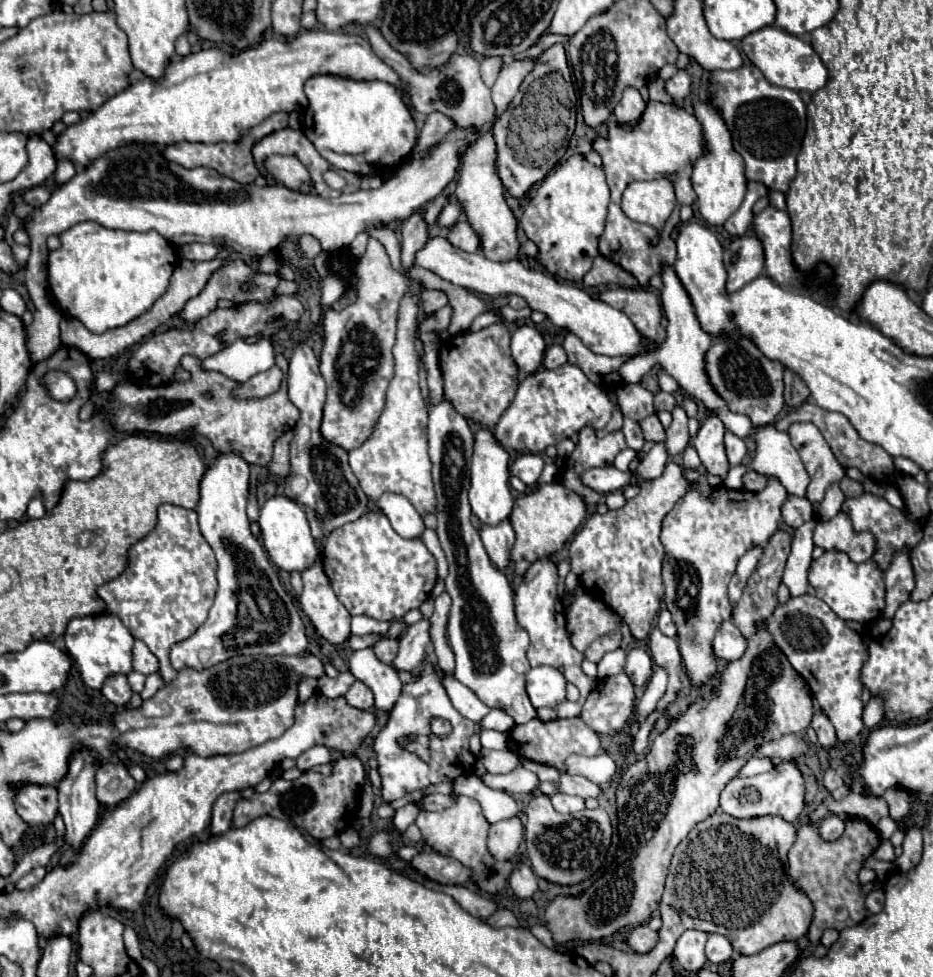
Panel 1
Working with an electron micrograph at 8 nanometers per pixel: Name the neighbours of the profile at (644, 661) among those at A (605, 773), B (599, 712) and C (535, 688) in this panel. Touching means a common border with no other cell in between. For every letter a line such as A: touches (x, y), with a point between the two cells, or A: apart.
A: apart
B: touches (629, 678)
C: apart

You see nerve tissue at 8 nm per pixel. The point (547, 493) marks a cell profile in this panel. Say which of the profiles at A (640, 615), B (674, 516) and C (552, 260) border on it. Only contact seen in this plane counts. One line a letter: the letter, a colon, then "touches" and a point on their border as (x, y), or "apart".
A: touches (575, 532)
B: apart
C: apart

